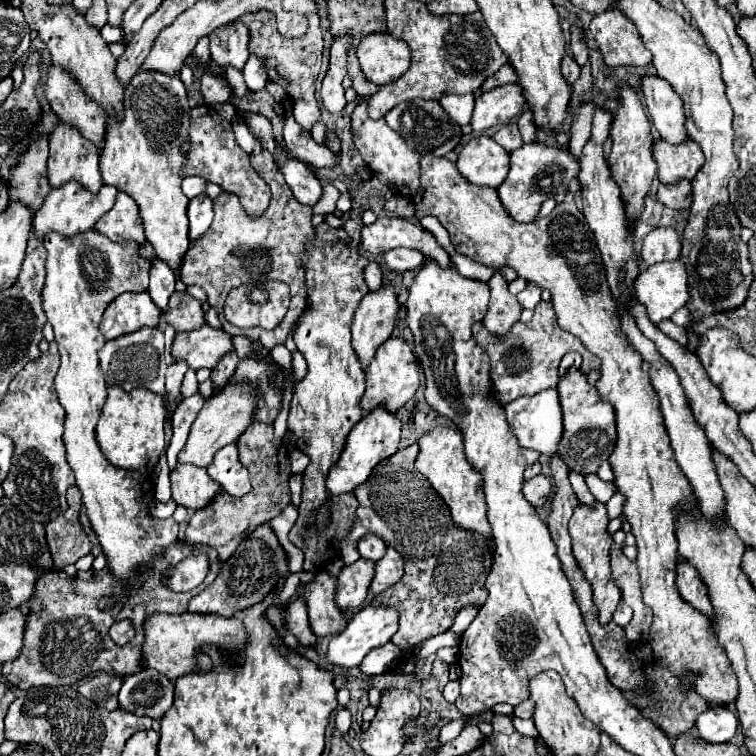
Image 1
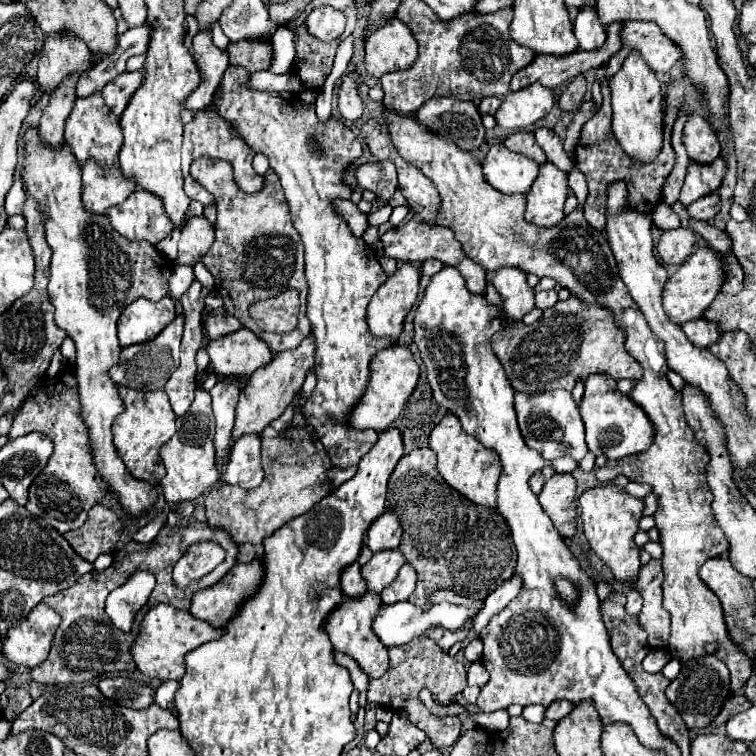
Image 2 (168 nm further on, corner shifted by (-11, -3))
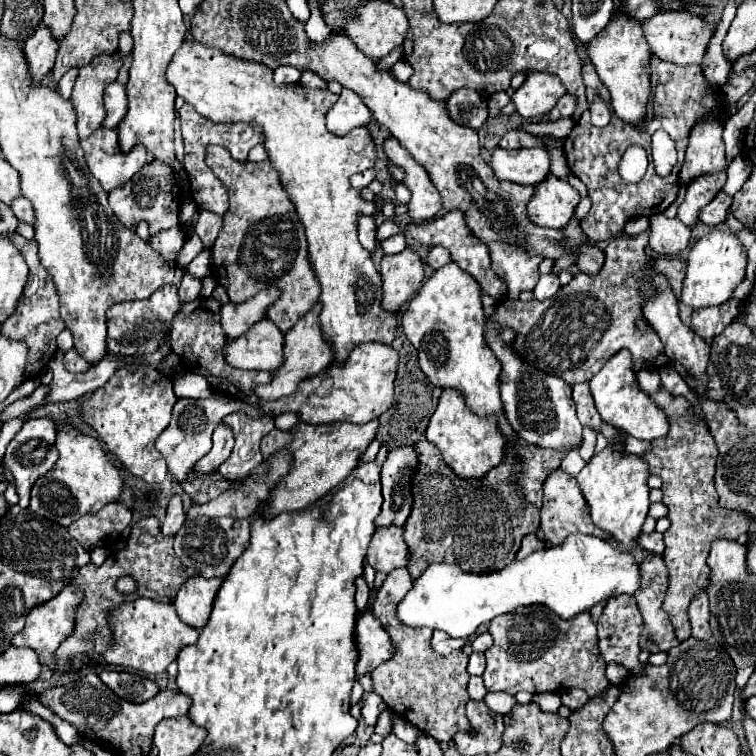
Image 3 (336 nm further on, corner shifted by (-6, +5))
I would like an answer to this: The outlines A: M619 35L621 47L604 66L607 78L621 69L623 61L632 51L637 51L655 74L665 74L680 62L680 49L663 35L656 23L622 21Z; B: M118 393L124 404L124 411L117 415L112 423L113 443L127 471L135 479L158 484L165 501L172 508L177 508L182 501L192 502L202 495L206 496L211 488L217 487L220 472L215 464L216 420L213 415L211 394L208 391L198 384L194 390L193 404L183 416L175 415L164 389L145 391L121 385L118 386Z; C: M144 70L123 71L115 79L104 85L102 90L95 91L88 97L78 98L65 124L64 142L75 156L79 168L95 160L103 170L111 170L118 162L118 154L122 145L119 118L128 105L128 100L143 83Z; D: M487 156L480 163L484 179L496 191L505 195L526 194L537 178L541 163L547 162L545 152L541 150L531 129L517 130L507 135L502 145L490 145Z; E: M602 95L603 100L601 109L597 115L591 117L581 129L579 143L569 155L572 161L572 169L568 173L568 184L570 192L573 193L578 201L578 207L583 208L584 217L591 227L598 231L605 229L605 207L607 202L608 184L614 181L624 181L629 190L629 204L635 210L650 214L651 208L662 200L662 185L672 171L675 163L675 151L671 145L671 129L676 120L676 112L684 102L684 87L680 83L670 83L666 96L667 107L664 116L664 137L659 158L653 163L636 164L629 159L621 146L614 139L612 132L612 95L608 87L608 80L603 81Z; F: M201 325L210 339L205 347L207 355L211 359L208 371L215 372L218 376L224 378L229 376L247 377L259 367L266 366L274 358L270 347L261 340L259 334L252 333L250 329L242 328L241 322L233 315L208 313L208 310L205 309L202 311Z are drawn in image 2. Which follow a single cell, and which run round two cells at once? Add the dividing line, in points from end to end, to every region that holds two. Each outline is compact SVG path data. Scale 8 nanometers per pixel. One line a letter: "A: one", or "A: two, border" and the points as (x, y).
A: one
B: two, border (178, 416), (172, 437), (159, 452), (165, 469), (159, 483)
C: two, border (101, 90), (100, 94), (103, 101), (118, 118)
D: two, border (502, 145), (521, 154), (540, 163)
E: two, border (574, 151), (574, 163), (584, 176), (588, 188), (588, 195), (582, 205), (583, 207)
F: two, border (241, 328), (225, 334), (210, 339)

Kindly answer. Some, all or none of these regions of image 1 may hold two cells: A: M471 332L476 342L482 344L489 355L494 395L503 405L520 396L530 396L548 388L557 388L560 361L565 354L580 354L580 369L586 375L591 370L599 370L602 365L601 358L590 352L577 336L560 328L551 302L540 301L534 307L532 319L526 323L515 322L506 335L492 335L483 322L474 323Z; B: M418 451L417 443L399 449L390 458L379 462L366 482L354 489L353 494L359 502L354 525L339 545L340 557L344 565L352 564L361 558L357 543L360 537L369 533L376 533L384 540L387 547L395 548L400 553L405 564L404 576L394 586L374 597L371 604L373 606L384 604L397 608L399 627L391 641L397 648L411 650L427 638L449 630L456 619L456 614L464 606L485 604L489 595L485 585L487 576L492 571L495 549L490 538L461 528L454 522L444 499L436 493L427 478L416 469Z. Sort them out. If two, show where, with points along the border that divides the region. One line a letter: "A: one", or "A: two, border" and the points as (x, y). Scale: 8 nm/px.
A: one
B: one

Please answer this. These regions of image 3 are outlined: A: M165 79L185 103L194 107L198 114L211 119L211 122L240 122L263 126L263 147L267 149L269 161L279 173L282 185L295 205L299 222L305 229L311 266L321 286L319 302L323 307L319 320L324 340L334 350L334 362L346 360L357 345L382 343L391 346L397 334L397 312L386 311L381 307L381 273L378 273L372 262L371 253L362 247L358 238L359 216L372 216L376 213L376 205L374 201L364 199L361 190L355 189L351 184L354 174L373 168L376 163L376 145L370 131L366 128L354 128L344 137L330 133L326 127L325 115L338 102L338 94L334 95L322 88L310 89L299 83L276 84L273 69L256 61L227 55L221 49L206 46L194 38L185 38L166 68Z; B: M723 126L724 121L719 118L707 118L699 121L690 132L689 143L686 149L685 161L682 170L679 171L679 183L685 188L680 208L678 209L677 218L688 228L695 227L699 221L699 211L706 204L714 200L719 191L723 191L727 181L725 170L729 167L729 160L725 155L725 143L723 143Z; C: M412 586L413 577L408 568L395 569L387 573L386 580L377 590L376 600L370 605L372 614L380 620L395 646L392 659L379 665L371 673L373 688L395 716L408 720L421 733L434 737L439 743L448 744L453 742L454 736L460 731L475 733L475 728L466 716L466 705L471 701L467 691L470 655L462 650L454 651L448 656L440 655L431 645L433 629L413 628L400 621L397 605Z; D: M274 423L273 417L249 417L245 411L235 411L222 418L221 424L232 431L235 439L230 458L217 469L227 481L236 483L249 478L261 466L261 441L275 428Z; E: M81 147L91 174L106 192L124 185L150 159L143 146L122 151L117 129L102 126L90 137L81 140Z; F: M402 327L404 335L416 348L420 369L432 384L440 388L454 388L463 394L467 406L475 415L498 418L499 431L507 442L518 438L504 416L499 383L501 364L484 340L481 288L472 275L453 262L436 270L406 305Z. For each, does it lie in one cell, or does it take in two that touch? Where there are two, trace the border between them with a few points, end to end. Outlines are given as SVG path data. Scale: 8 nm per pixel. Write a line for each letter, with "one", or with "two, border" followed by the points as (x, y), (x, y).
A: one
B: two, border (724, 171), (720, 170), (697, 176), (685, 188)
C: one
D: one
E: one
F: one

